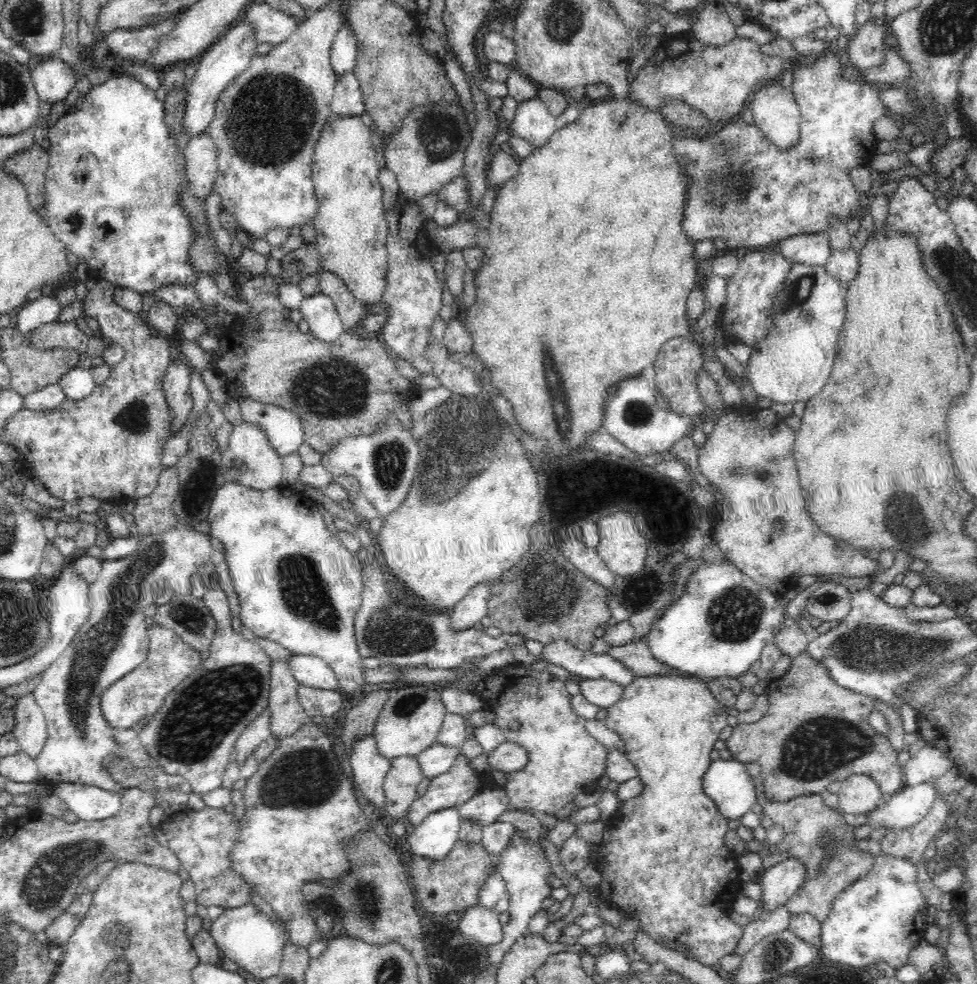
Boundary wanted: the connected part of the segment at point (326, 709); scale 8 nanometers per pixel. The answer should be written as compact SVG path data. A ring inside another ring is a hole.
M304 685L297 686L297 697L309 719L313 716L330 718L342 708L345 699L345 695L340 691L317 689Z

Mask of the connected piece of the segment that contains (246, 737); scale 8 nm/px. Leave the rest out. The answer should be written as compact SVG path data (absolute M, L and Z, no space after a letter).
M266 707L264 712L258 715L252 724L242 731L242 734L235 742L232 759L238 762L240 768L245 763L246 757L253 753L256 747L271 735L270 718L272 718L270 709Z

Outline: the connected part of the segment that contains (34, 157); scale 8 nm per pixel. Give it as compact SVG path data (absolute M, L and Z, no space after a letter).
M32 145L28 152L14 154L3 162L6 174L18 178L28 191L31 210L36 211L45 201L45 174L49 165L49 152L40 145Z

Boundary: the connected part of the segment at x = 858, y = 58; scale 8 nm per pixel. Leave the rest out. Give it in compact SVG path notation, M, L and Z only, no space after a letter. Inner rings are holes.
M883 20L868 21L858 28L852 42L845 46L850 64L862 70L880 66L884 60L885 38L889 32L886 30L889 29L884 26Z

